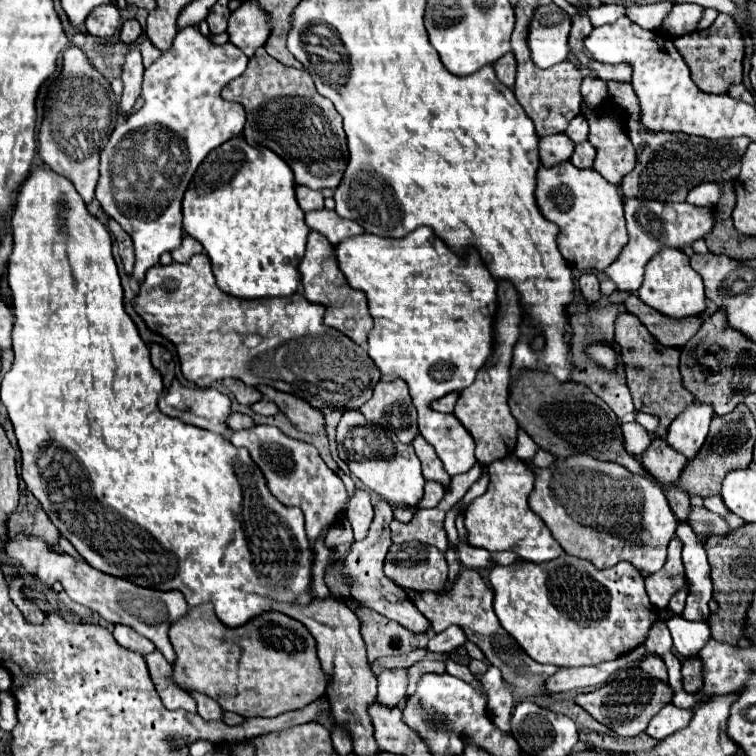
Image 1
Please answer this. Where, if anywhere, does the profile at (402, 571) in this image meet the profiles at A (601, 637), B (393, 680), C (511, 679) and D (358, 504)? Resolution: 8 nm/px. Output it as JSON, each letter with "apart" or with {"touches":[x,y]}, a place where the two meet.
{"A":"apart","B":"apart","C":{"touches":[424,592]},"D":"apart"}

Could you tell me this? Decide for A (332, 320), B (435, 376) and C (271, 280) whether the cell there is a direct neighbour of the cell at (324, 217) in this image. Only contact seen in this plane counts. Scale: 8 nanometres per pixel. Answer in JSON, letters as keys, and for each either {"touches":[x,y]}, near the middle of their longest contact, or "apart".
{"A":{"touches":[324,237]},"B":{"touches":[347,237]},"C":{"touches":[306,223]}}

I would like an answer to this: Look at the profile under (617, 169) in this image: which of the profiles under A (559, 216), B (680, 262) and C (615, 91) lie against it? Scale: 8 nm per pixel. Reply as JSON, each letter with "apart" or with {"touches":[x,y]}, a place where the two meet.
{"A":{"touches":[604,177]},"B":"apart","C":{"touches":[628,137]}}

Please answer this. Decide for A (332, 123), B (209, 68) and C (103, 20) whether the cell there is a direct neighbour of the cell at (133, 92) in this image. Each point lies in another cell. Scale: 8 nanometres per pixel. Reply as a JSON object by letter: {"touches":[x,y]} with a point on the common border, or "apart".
{"A":"apart","B":{"touches":[141,82]},"C":"apart"}

